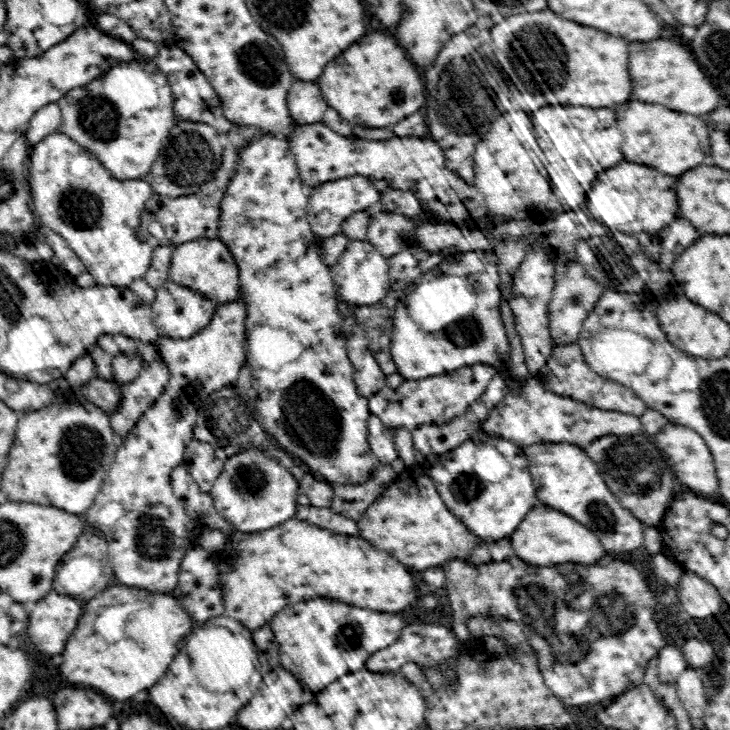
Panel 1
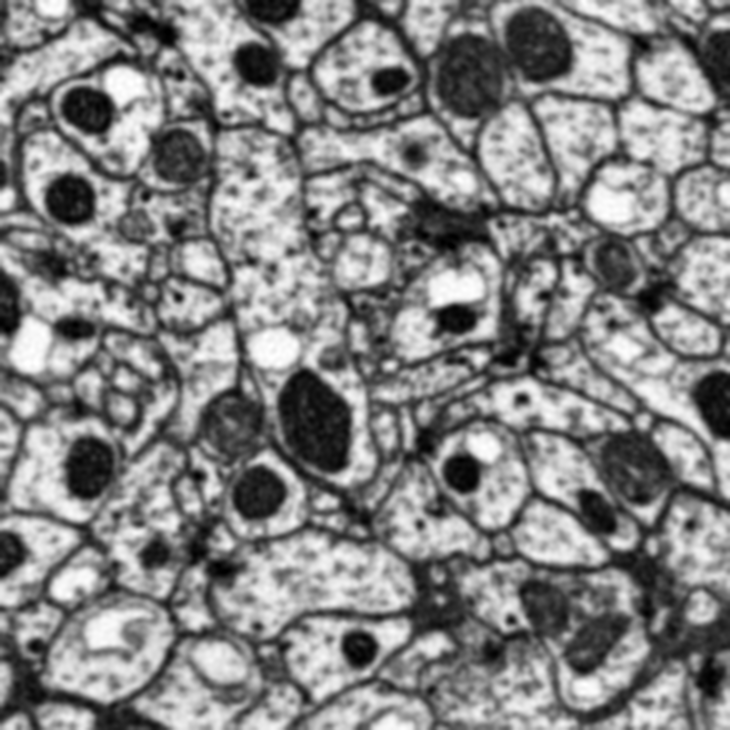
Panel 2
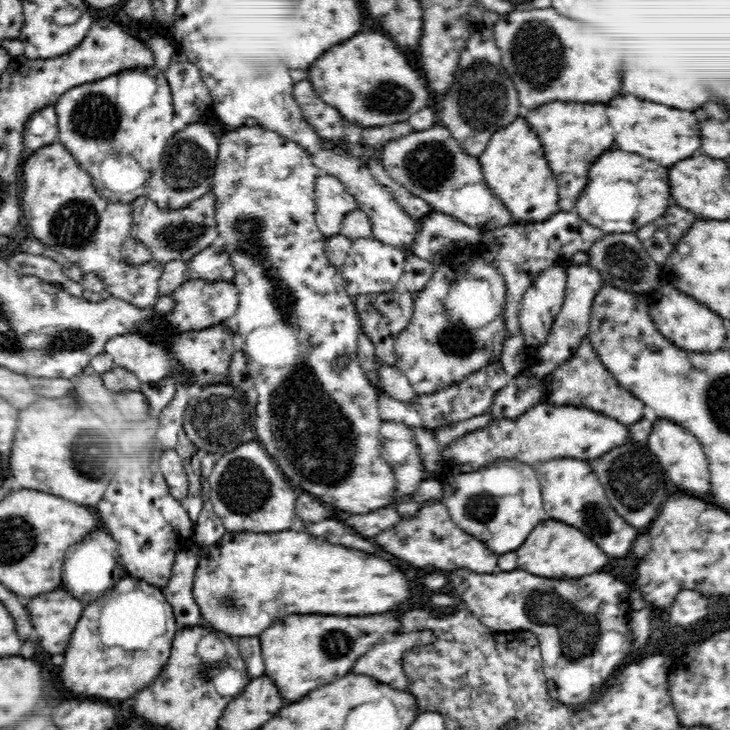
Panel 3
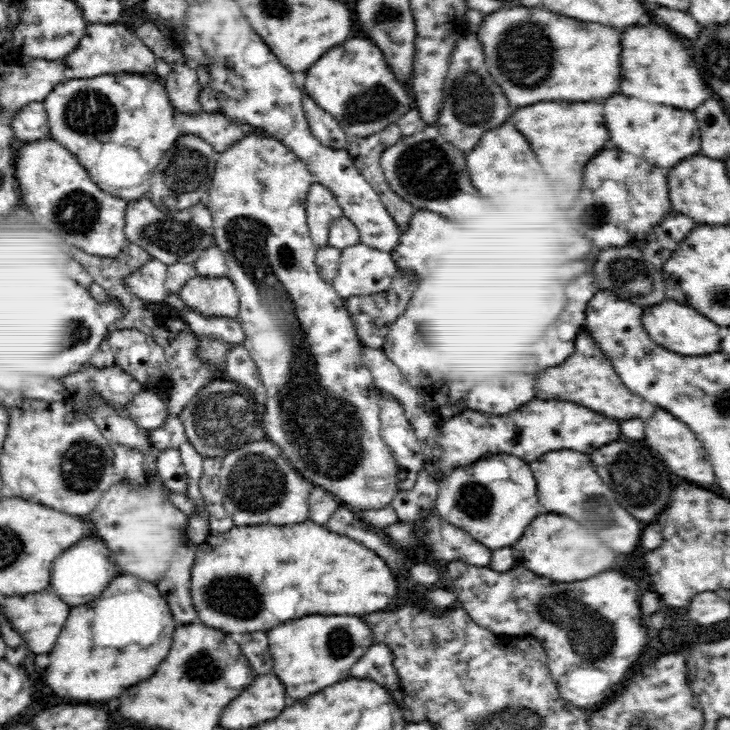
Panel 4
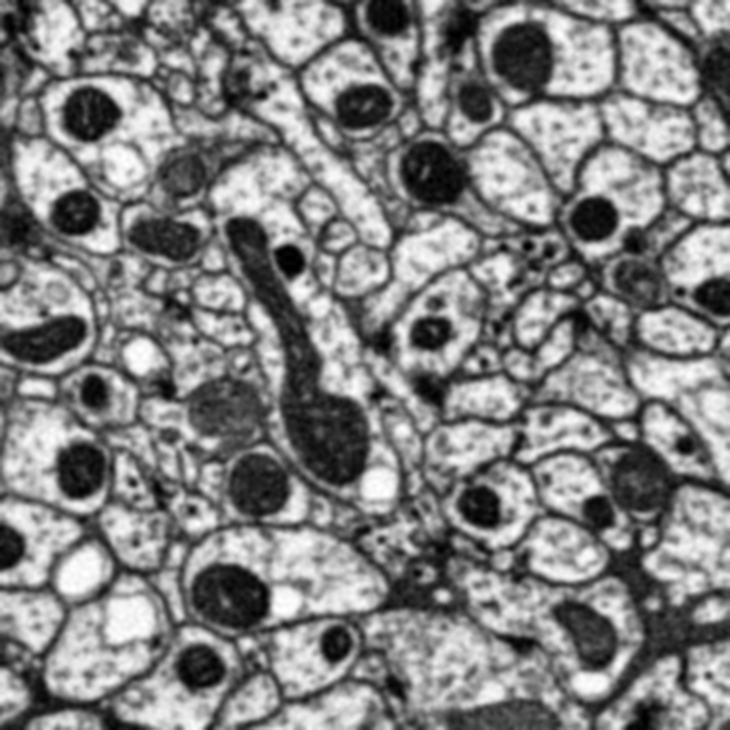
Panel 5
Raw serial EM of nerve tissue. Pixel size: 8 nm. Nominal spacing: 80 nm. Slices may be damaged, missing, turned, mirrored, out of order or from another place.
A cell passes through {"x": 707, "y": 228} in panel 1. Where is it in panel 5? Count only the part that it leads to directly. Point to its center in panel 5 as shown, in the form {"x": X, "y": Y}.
{"x": 696, "y": 185}

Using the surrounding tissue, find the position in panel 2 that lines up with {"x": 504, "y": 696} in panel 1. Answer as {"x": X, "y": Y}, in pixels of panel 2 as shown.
{"x": 517, "y": 704}

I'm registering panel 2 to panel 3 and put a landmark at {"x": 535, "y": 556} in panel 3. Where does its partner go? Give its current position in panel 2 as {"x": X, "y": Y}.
{"x": 533, "y": 545}

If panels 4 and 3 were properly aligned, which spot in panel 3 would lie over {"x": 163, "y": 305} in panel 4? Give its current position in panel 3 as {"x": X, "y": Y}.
{"x": 162, "y": 309}

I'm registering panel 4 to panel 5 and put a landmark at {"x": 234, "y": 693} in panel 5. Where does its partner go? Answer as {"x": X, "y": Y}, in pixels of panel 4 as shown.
{"x": 234, "y": 693}

